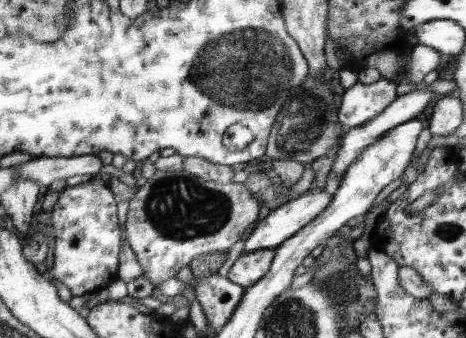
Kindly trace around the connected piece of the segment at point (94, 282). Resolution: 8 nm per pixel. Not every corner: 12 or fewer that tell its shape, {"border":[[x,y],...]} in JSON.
{"border":[[66,186],[51,214],[49,277],[73,297],[107,289],[119,268],[115,194]]}

